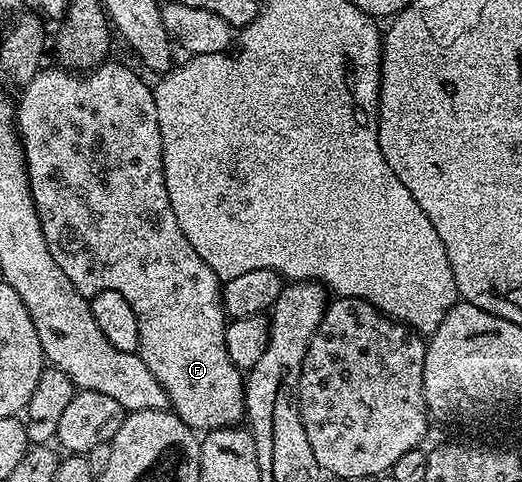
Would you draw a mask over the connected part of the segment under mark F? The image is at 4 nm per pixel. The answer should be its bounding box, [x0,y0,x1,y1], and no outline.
[16,60,246,431]

